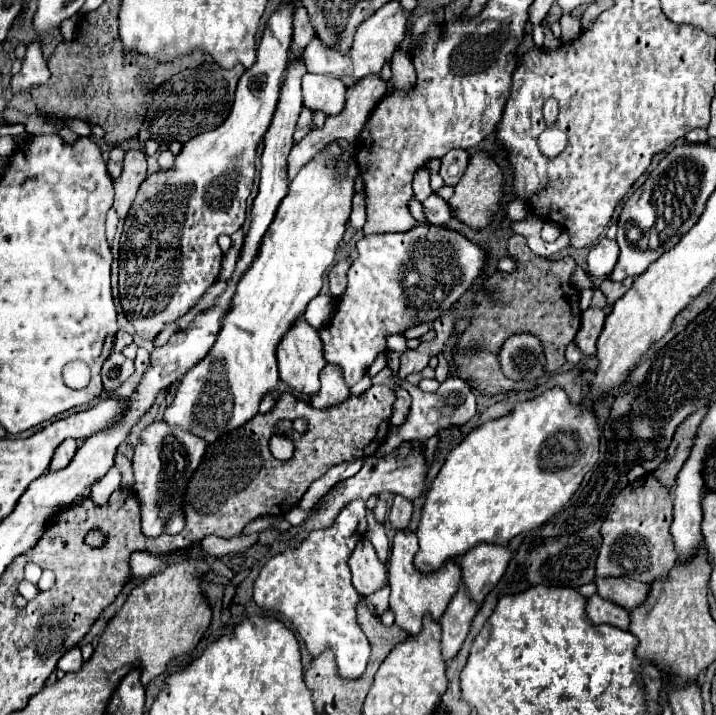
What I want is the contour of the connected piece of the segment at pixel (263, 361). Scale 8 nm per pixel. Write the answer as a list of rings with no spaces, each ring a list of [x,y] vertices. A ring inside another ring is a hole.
[[[332,140],[326,152],[318,152],[290,182],[290,190],[278,206],[276,218],[262,240],[262,248],[250,272],[246,272],[246,278],[238,284],[238,292],[218,332],[216,344],[208,356],[180,380],[174,400],[164,412],[168,424],[186,428],[212,444],[222,432],[232,432],[254,418],[262,396],[276,388],[278,340],[290,330],[294,318],[304,314],[308,302],[318,296],[324,272],[334,262],[336,248],[352,212],[352,198],[356,194],[354,180],[360,168],[352,158],[344,180],[340,180],[334,168],[334,160],[340,156],[342,148],[338,140]]]

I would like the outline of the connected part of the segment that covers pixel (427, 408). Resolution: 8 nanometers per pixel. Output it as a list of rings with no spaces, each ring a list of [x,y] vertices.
[[[448,376],[448,380],[446,382],[442,382],[440,384],[440,388],[436,390],[436,392],[422,392],[418,386],[412,386],[412,384],[408,384],[406,380],[402,382],[402,386],[410,392],[410,396],[412,396],[412,406],[410,406],[410,414],[408,414],[408,418],[406,418],[406,422],[398,428],[398,430],[390,430],[388,432],[388,436],[386,436],[386,440],[384,440],[384,444],[376,450],[376,458],[382,458],[382,456],[386,456],[386,454],[390,454],[392,450],[396,450],[402,442],[406,442],[406,440],[428,440],[428,438],[432,438],[438,430],[442,430],[442,428],[448,428],[448,426],[452,426],[452,424],[458,424],[458,426],[462,426],[462,424],[466,424],[474,414],[476,414],[476,396],[474,396],[474,392],[470,390],[470,386],[464,382],[464,380],[460,380],[460,378],[456,378],[456,376]]]

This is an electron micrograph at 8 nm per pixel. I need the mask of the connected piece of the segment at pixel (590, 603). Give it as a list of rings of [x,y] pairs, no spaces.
[[[592,594],[586,600],[586,614],[594,624],[608,622],[622,630],[628,630],[628,624],[630,624],[630,614],[626,608],[622,608],[610,600],[604,600],[598,594]]]

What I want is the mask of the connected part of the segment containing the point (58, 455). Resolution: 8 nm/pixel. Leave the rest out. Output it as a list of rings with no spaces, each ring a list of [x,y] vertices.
[[[68,438],[68,440],[64,440],[58,448],[56,448],[56,452],[54,452],[54,458],[50,460],[50,468],[48,470],[58,470],[58,468],[62,468],[62,466],[66,466],[70,460],[72,460],[72,456],[74,456],[74,452],[76,452],[76,448],[78,448],[78,442],[74,440],[74,438]]]

